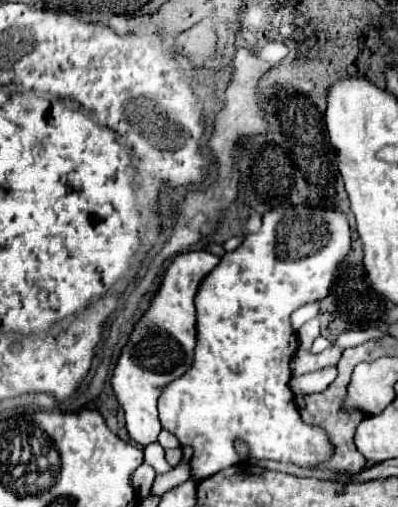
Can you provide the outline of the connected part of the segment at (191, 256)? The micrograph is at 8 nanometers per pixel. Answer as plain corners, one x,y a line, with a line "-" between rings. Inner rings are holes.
207,251
179,253
165,269
157,293
151,297
149,307
141,319
133,325
127,345
121,349
117,365
113,369
111,385
113,393
125,413
125,425
131,439
139,445
151,445
157,441
161,423
157,417
157,397
163,387
181,377
193,361
195,345
195,305
193,297
201,279
219,263
219,257

